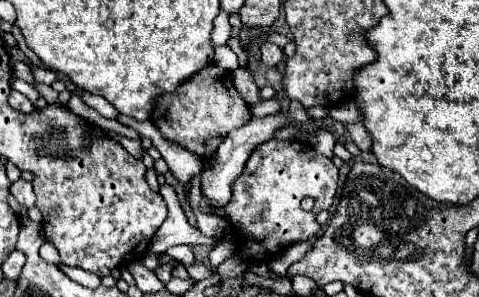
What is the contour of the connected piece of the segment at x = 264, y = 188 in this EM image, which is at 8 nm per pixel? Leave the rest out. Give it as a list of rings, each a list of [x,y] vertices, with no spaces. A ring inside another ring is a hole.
[[[272,138],[260,144],[246,162],[246,170],[232,186],[232,200],[220,212],[237,229],[239,246],[249,262],[267,260],[288,244],[302,242],[318,234],[316,214],[330,208],[336,196],[338,168],[326,156],[320,156],[310,144],[298,140]],[[312,196],[316,200],[310,212],[300,208],[300,200]]]

